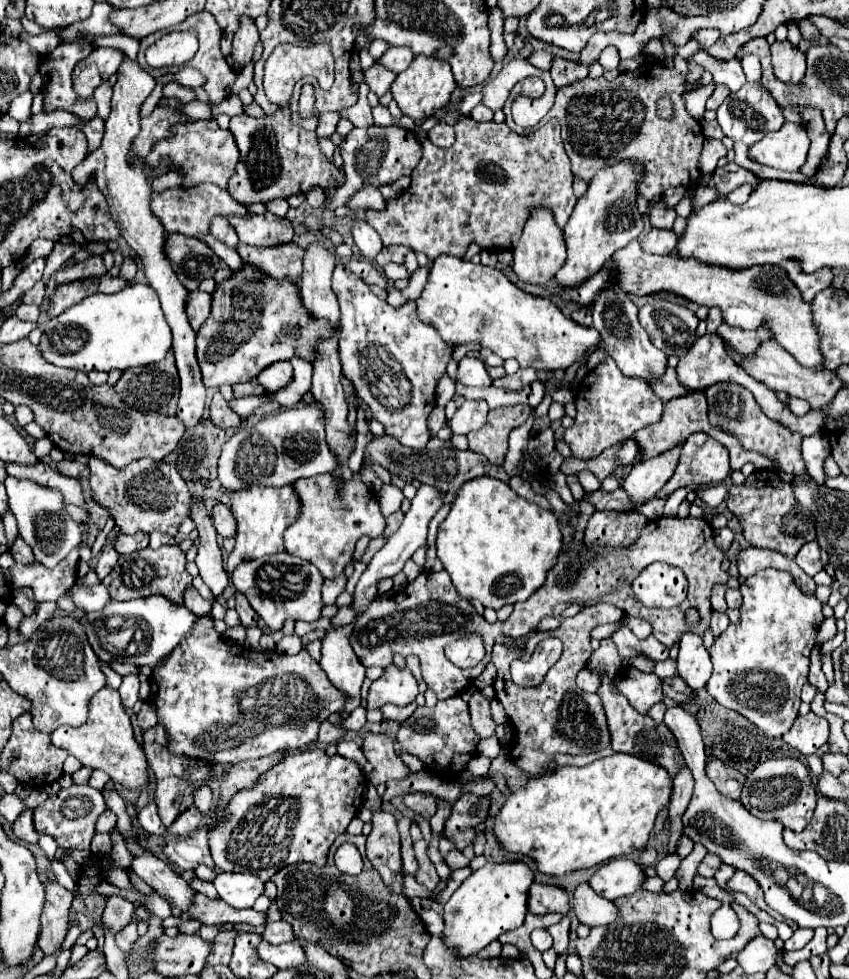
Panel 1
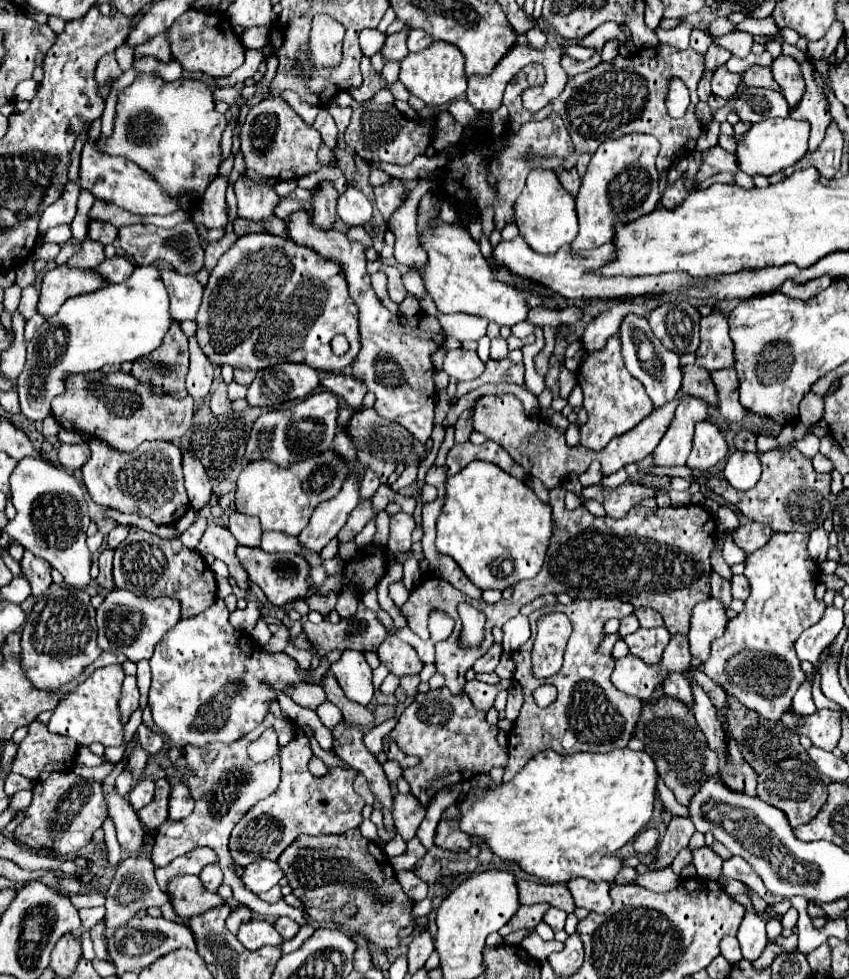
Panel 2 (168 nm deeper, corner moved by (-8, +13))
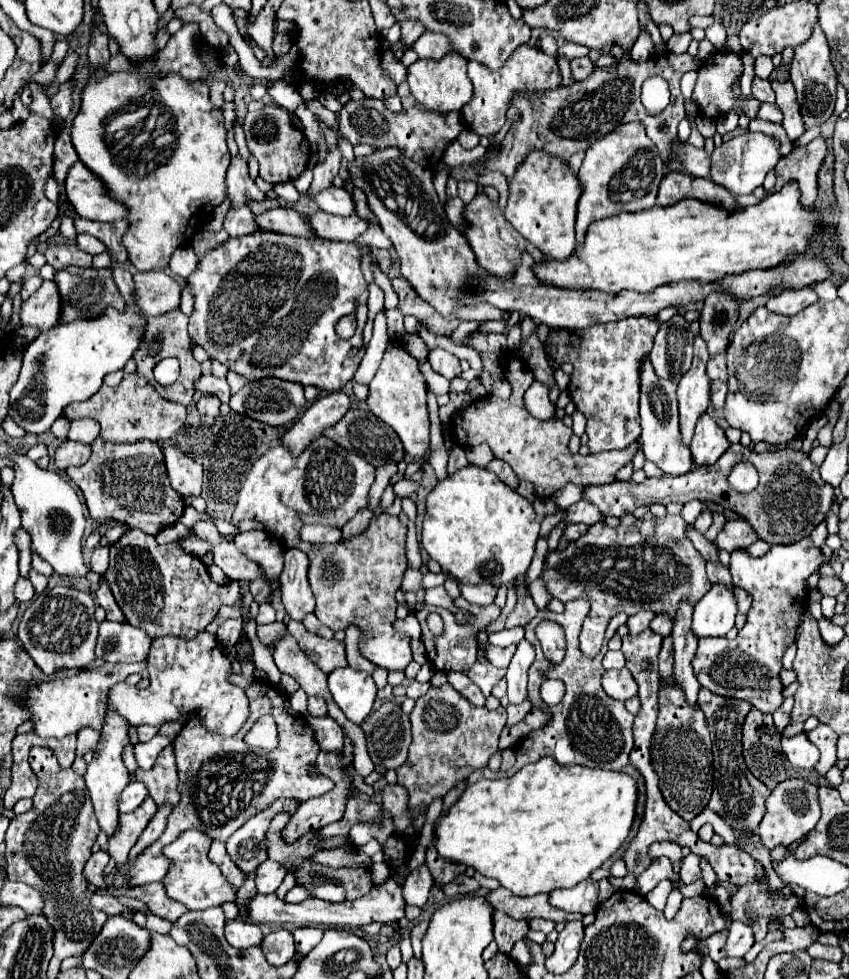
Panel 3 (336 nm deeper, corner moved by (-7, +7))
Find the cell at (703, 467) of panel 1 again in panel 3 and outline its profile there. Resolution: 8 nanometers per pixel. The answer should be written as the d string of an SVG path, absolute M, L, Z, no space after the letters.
M707 413L701 415L689 445L695 465L713 465L729 449L729 445L731 443L727 441L723 429L715 423L715 419Z

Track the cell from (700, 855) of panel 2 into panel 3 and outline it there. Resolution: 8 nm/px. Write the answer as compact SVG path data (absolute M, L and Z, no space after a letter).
M687 855L683 859L681 871L679 871L679 881L689 885L695 883L697 879L701 879L701 867L699 867L699 857L697 855Z

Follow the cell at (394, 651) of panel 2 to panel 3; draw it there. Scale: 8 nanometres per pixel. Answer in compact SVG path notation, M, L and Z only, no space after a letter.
M381 513L371 519L365 533L339 543L317 545L307 551L309 557L309 585L317 599L317 619L333 631L345 631L347 625L357 625L361 631L359 651L371 663L387 671L403 671L411 661L411 637L393 627L395 623L395 593L401 585L407 559L405 559L407 527L399 517Z

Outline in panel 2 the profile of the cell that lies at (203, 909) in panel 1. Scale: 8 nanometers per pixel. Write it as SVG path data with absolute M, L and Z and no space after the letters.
M180 875L170 881L170 893L174 895L174 909L180 917L202 915L214 907L224 905L226 901L218 893L210 893L200 877L196 875Z

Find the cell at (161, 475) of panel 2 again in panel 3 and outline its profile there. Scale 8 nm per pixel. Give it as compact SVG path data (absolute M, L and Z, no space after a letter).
M97 437L91 445L93 453L89 461L79 467L67 467L65 475L83 491L89 515L93 519L125 523L149 535L157 535L161 529L179 521L185 503L171 483L167 483L163 453L157 443L111 443Z

